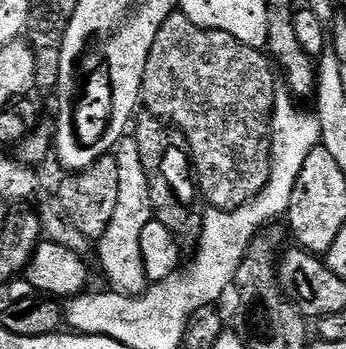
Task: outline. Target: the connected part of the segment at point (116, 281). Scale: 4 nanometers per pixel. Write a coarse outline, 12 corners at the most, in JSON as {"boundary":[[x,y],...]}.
{"boundary":[[136,139],[115,149],[119,203],[96,245],[108,287],[147,287],[143,226],[154,219]]}

